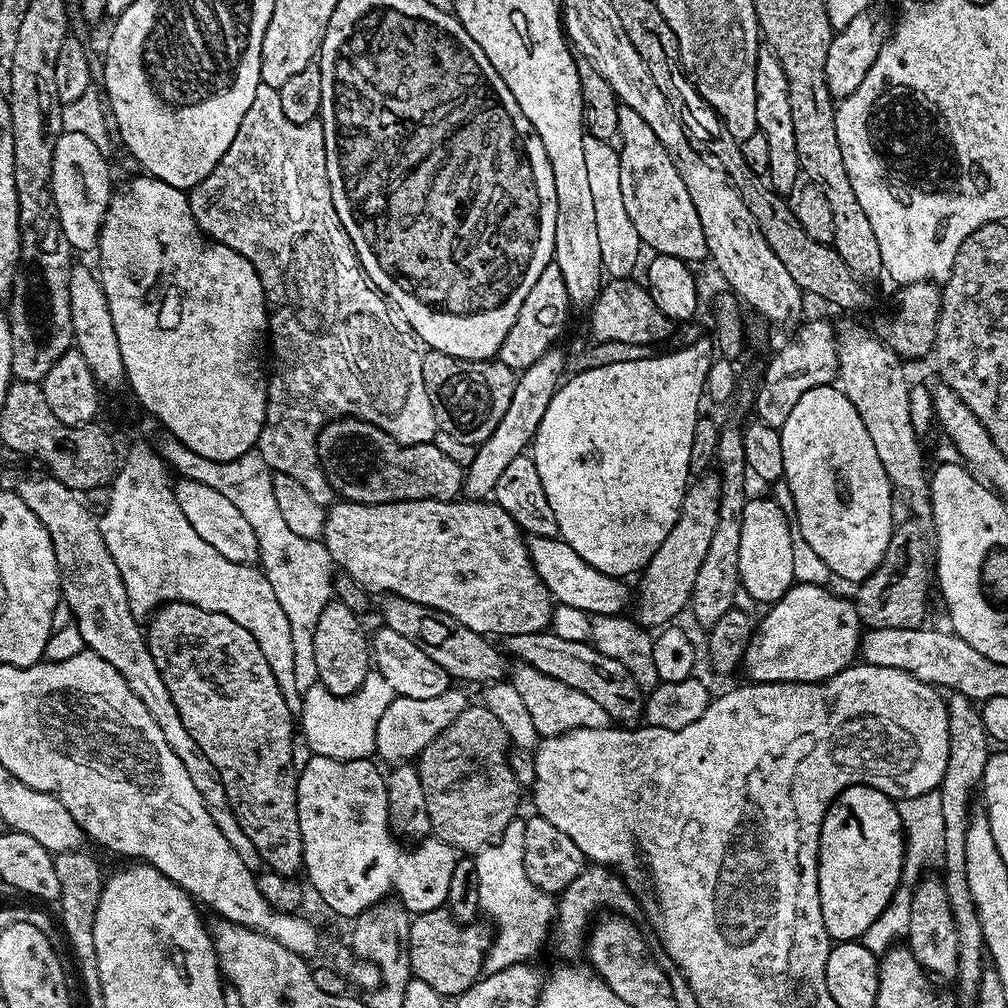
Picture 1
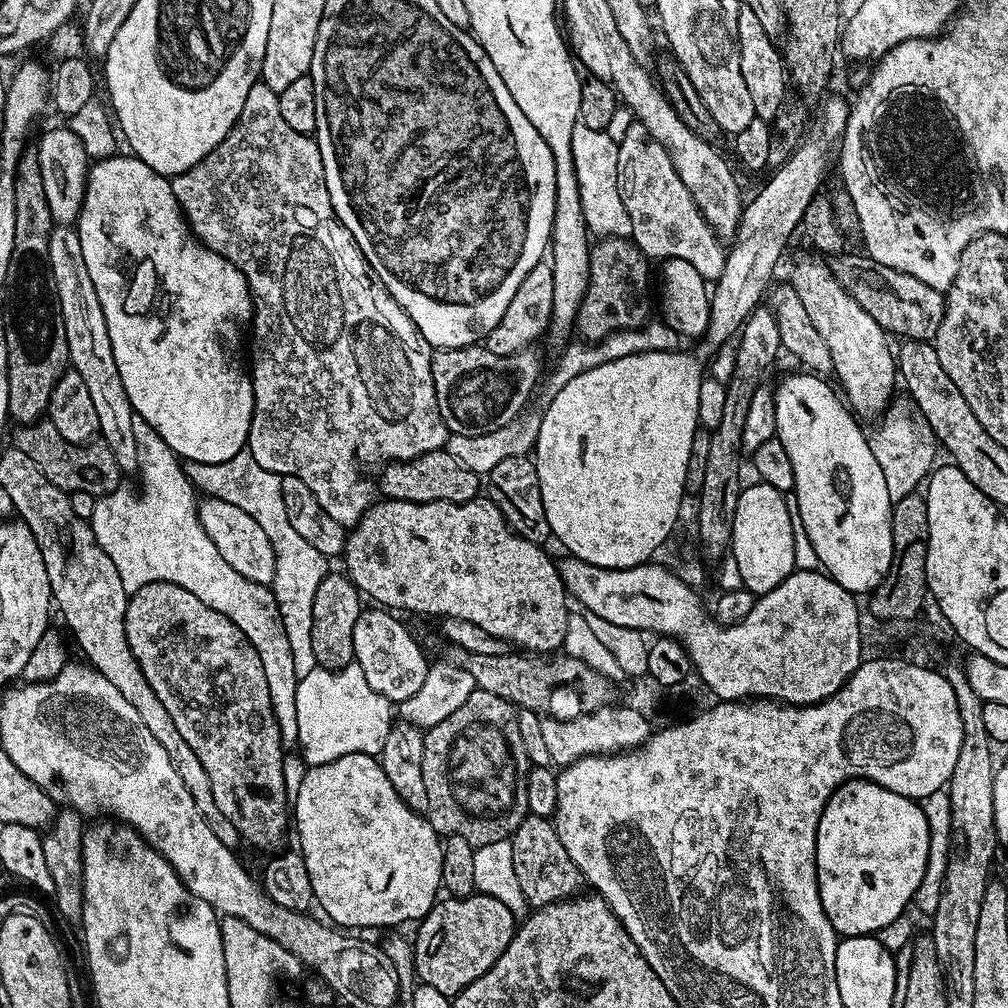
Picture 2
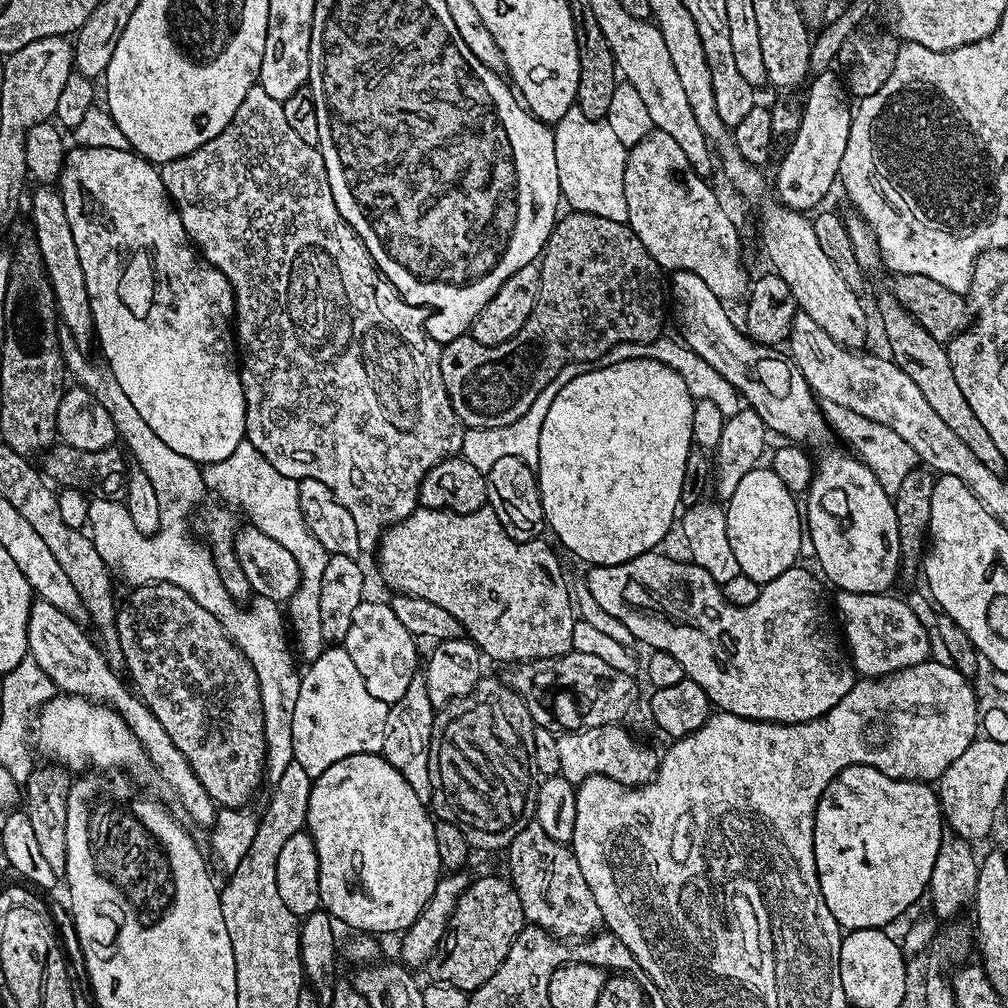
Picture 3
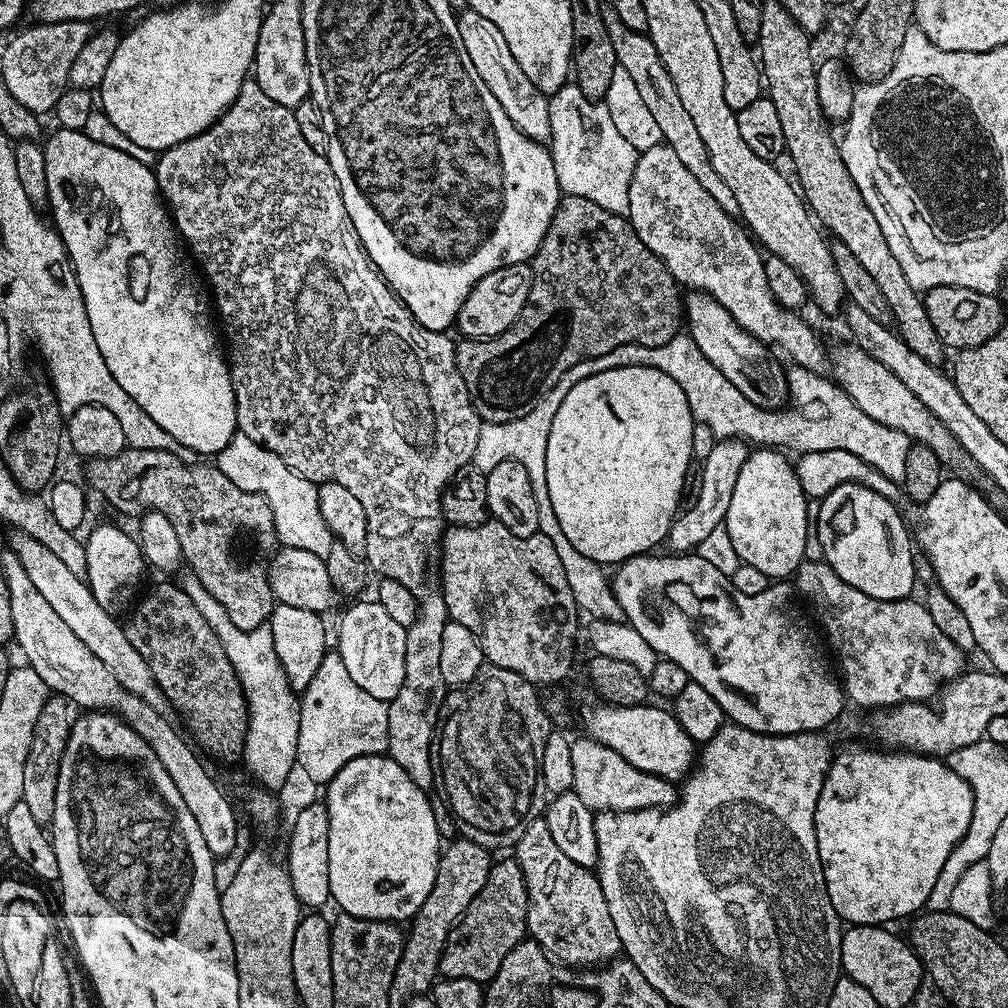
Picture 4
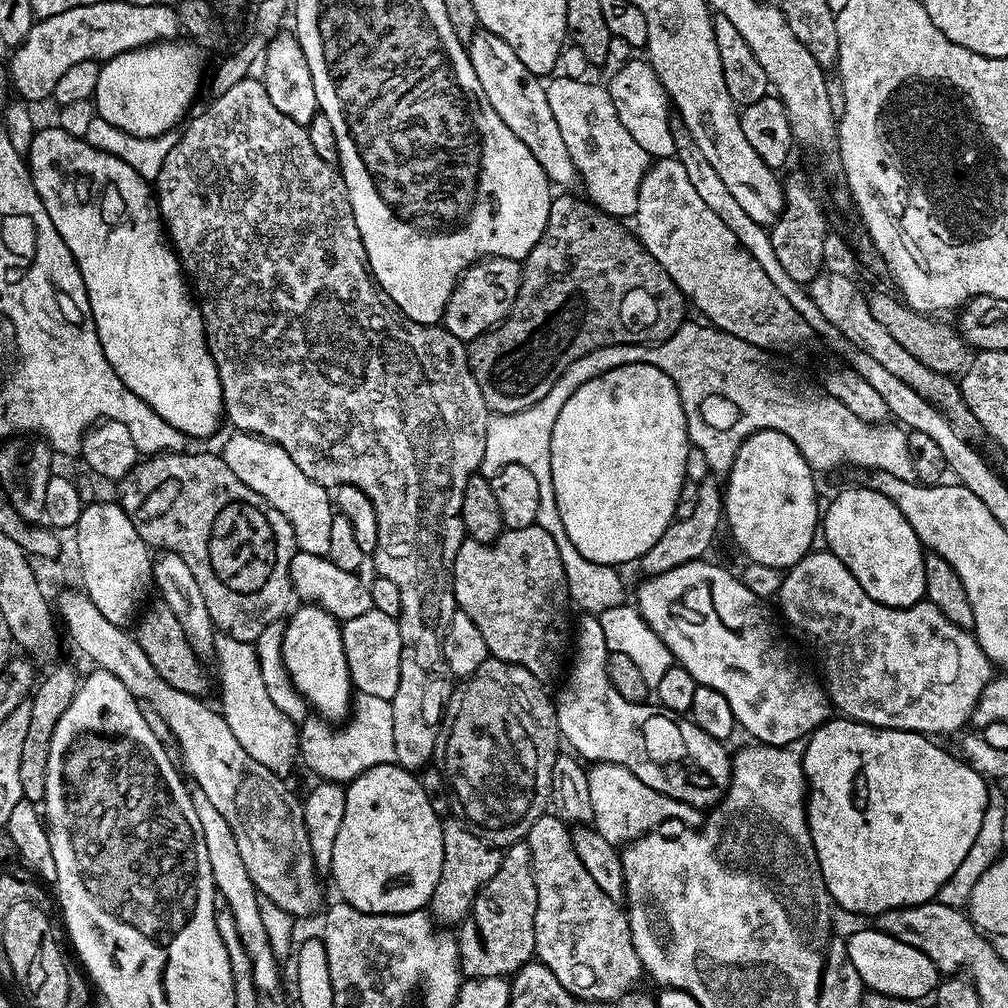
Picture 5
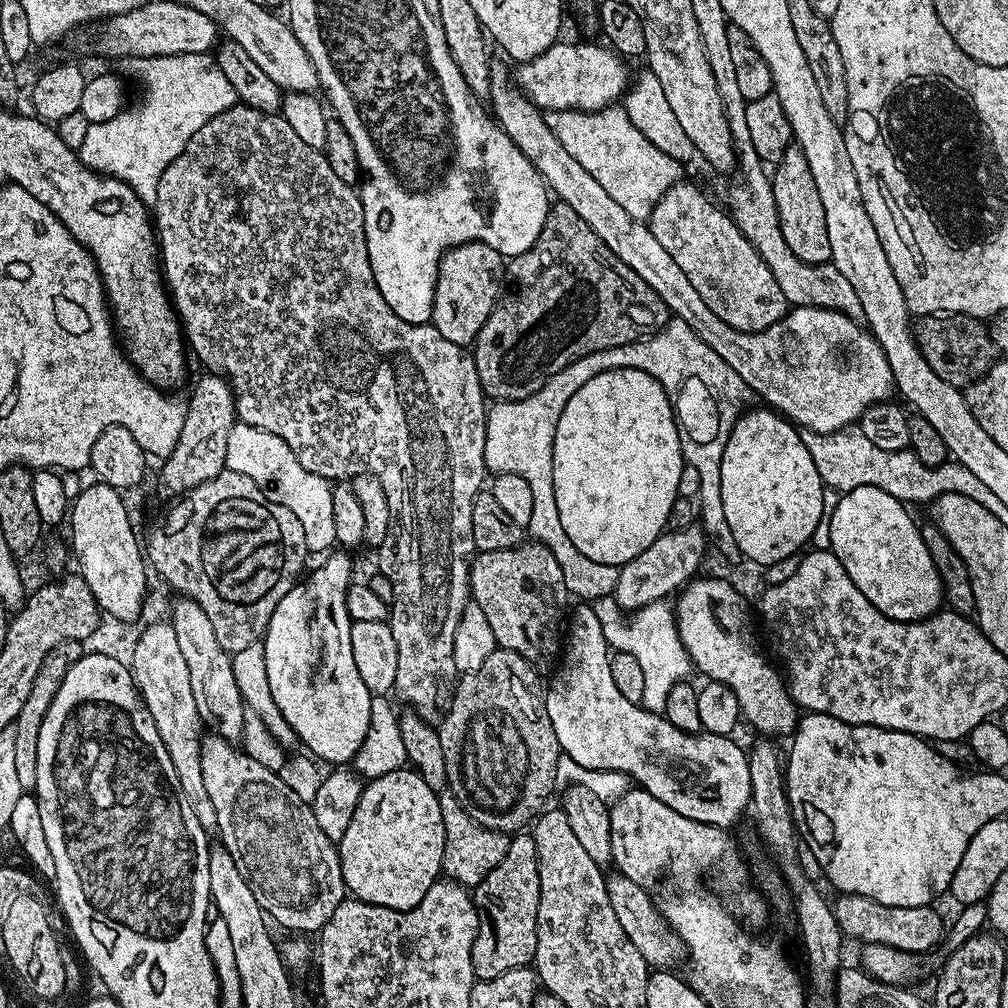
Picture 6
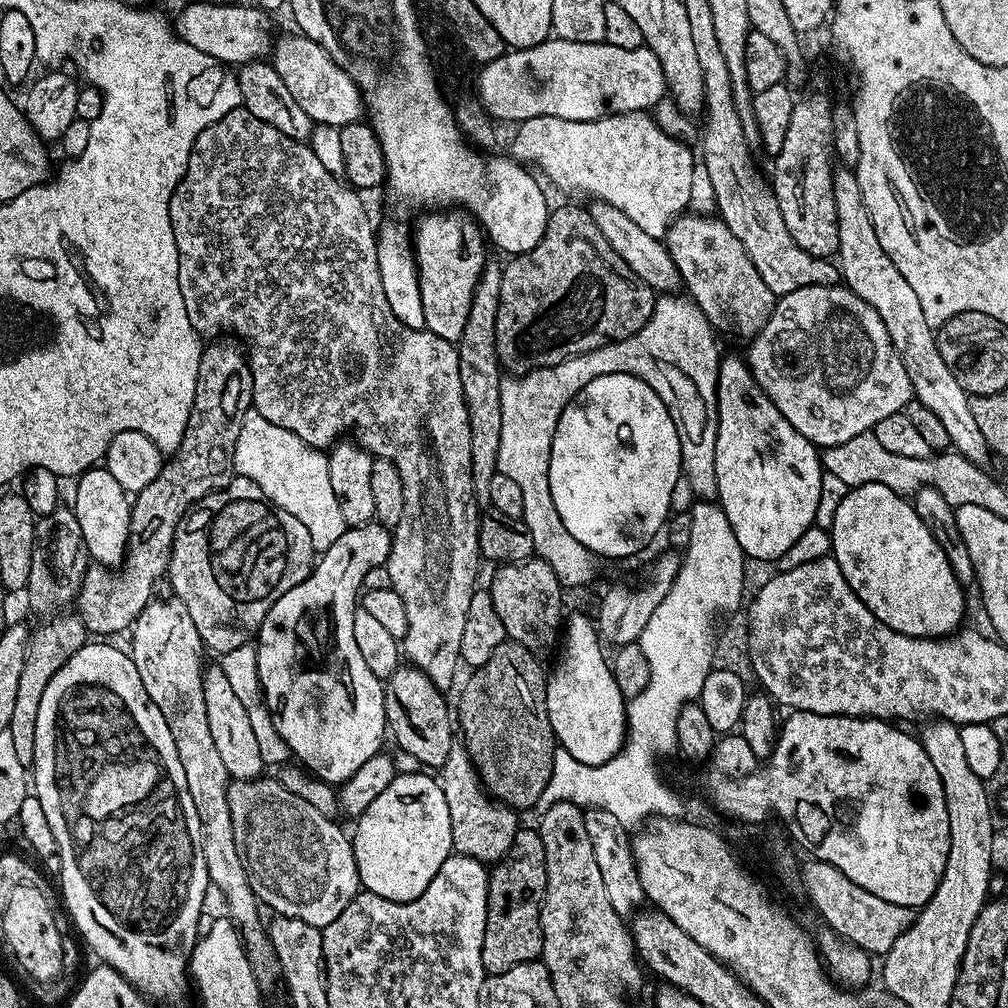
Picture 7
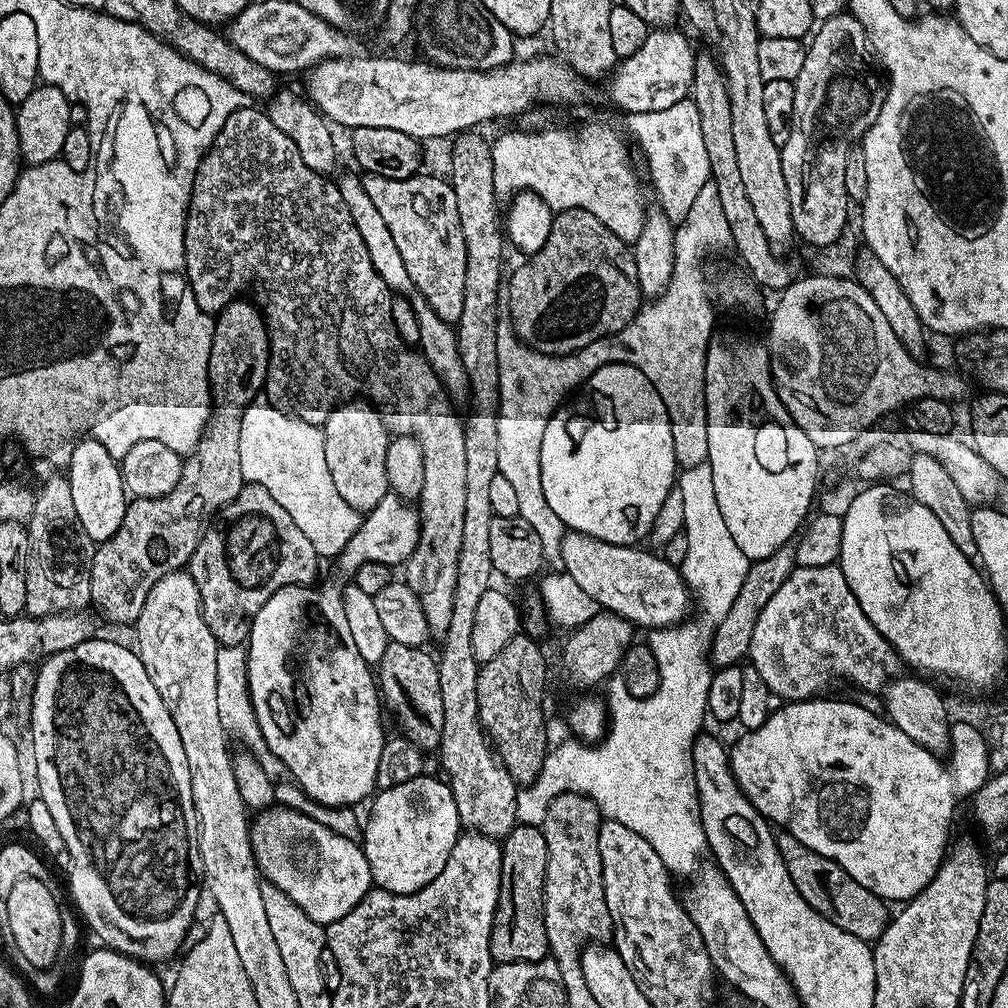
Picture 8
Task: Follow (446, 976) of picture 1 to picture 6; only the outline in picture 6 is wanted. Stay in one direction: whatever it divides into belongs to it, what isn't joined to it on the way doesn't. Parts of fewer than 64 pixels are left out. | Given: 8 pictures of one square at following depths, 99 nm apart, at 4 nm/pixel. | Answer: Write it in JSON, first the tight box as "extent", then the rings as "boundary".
{"extent":[472,830,540,980],"boundary":[[[521,830],[509,839],[506,858],[502,858],[502,862],[498,862],[498,866],[494,866],[494,870],[490,870],[490,874],[486,874],[486,878],[482,878],[482,882],[475,885],[474,899],[480,913],[480,925],[478,926],[478,934],[474,938],[474,950],[472,951],[472,965],[474,966],[476,979],[493,980],[515,968],[529,967],[536,959],[536,927],[538,926],[538,902],[540,901],[540,863],[538,862],[538,846],[536,845],[536,837],[531,831]]]}

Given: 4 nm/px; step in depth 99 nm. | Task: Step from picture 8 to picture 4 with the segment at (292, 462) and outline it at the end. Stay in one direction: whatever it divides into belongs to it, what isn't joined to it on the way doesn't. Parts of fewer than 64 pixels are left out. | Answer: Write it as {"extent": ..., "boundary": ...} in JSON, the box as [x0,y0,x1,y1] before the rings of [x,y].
{"extent":[214,432,334,557],"boundary":[[[239,432],[217,452],[214,463],[234,486],[258,493],[267,501],[274,518],[276,539],[283,547],[310,550],[310,554],[328,557],[334,537],[322,518],[322,510],[318,510],[318,487],[313,481],[302,478],[290,470],[290,466],[286,466],[278,454],[266,450],[260,443]]]}

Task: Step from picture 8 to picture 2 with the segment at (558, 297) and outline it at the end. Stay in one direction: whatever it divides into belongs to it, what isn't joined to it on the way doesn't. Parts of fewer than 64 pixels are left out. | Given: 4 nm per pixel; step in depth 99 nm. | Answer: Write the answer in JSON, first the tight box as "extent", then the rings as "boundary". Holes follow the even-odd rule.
{"extent":[433,236,654,436],"boundary":[[[605,236],[591,245],[588,289],[575,326],[585,341],[595,342],[612,332],[641,328],[649,323],[648,311],[651,308],[653,311],[654,300],[648,297],[648,264],[649,257],[631,239]],[[479,343],[471,344],[469,348],[442,348],[433,351],[434,394],[438,398],[438,410],[446,422],[449,433],[467,436],[486,434],[493,432],[495,428],[506,426],[511,420],[521,415],[529,407],[528,399],[531,398],[532,391],[535,388],[537,391],[542,380],[542,374],[540,378],[540,356],[532,351],[536,350],[525,350],[503,356],[502,354],[490,354],[490,350]]]}

